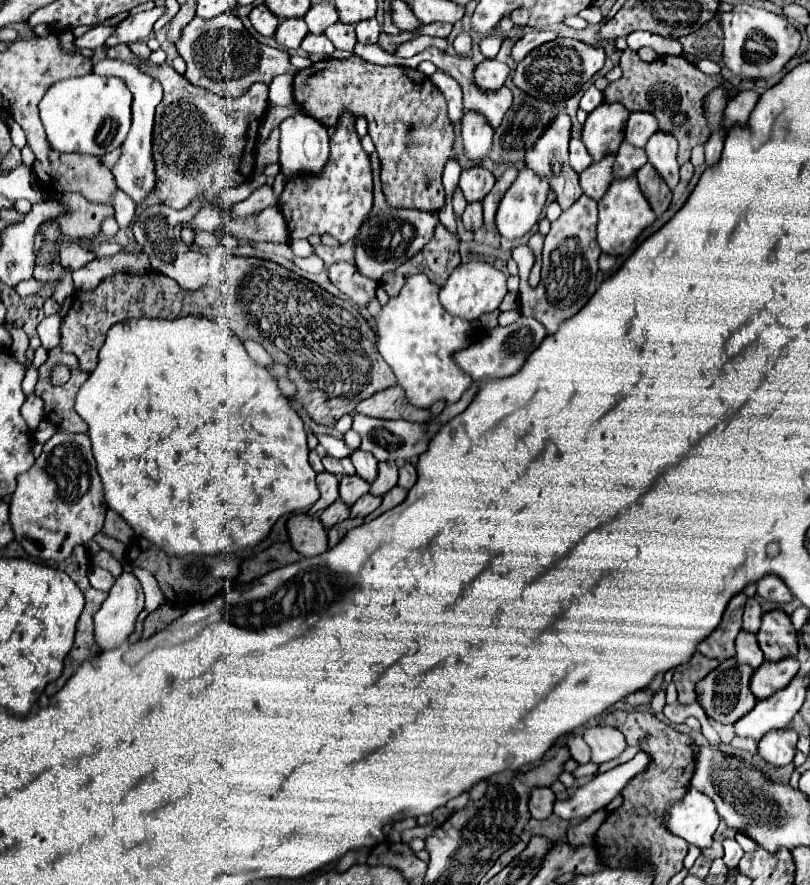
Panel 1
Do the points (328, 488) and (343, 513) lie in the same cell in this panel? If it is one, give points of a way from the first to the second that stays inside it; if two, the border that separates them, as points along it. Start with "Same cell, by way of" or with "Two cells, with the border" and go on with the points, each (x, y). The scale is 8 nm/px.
Two cells, with the border (319, 518), (321, 516), (321, 513), (327, 507), (329, 507), (329, 505), (332, 505), (337, 499), (340, 498)

